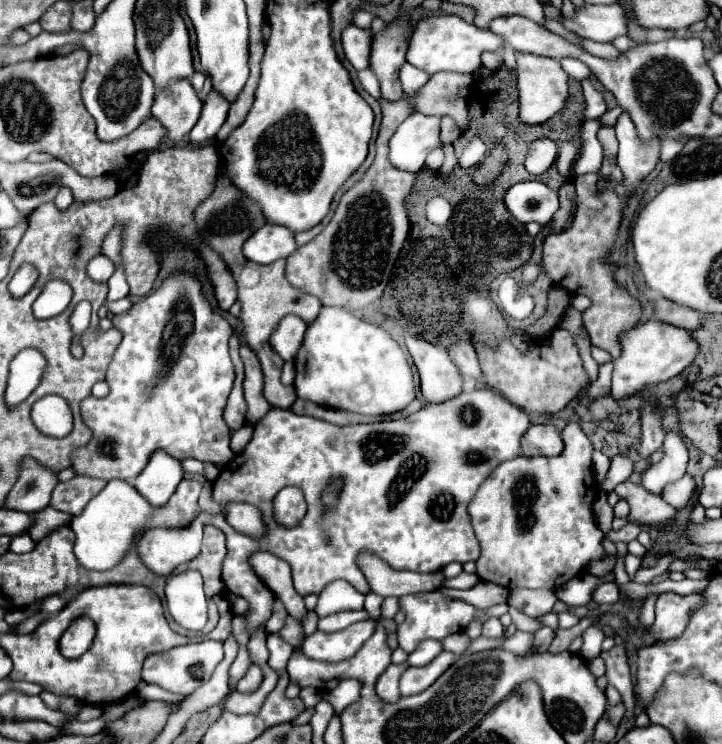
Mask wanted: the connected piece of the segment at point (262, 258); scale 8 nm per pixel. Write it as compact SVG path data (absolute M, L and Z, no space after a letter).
M265 224L243 244L243 256L257 264L271 264L279 258L287 258L295 250L293 232L277 224Z

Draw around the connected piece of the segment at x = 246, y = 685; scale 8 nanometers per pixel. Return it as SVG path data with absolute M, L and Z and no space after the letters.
M251 666L247 670L247 674L237 682L237 690L239 692L253 692L263 680L263 674L261 674L261 668L259 666Z

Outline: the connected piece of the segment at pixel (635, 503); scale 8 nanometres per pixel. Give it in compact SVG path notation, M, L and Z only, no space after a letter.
M623 482L615 488L615 492L629 502L629 522L637 524L662 524L671 522L677 514L671 506L663 506L665 500L647 492L643 486L633 482Z

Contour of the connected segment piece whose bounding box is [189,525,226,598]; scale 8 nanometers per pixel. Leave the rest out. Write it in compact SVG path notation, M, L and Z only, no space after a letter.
M206 525L203 533L201 553L189 562L189 566L205 574L205 592L207 598L211 598L213 594L223 592L225 588L221 582L221 562L226 554L225 536L212 525Z

